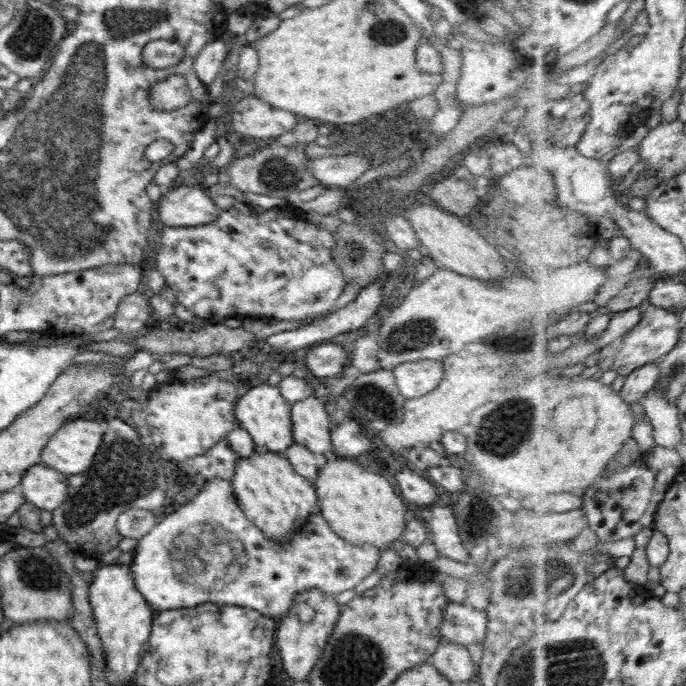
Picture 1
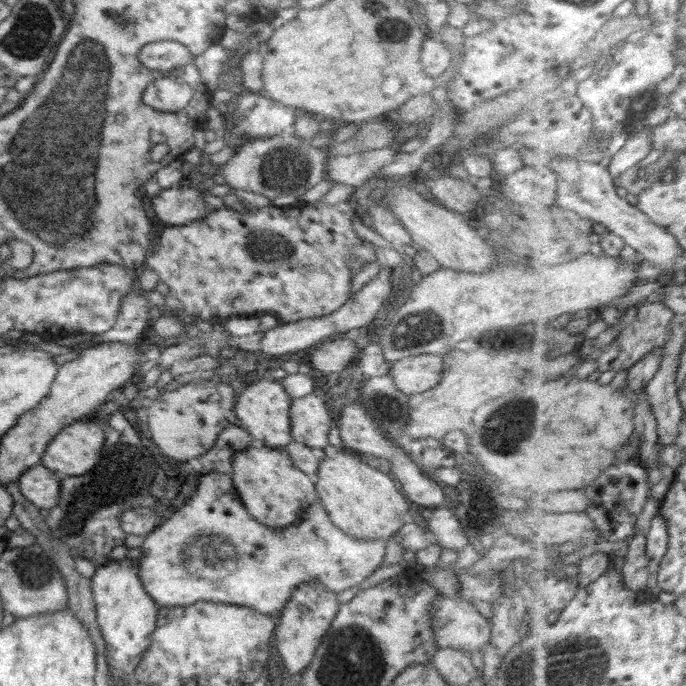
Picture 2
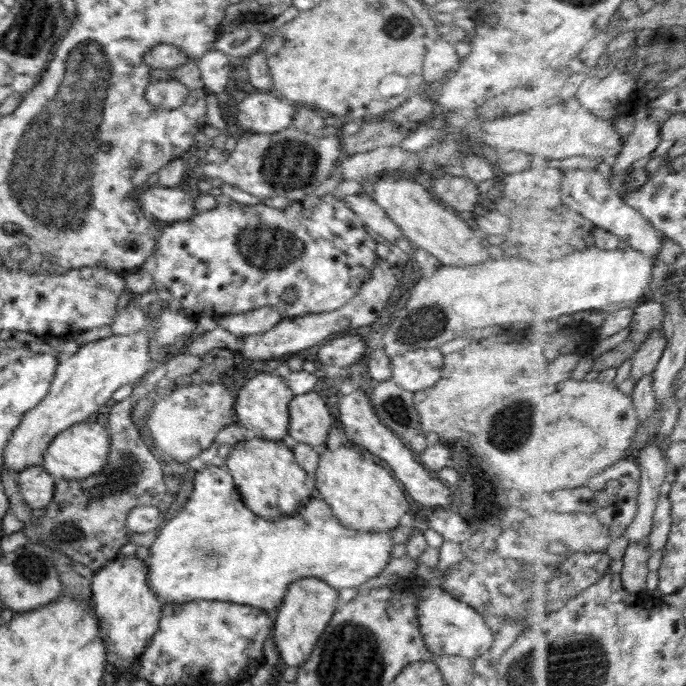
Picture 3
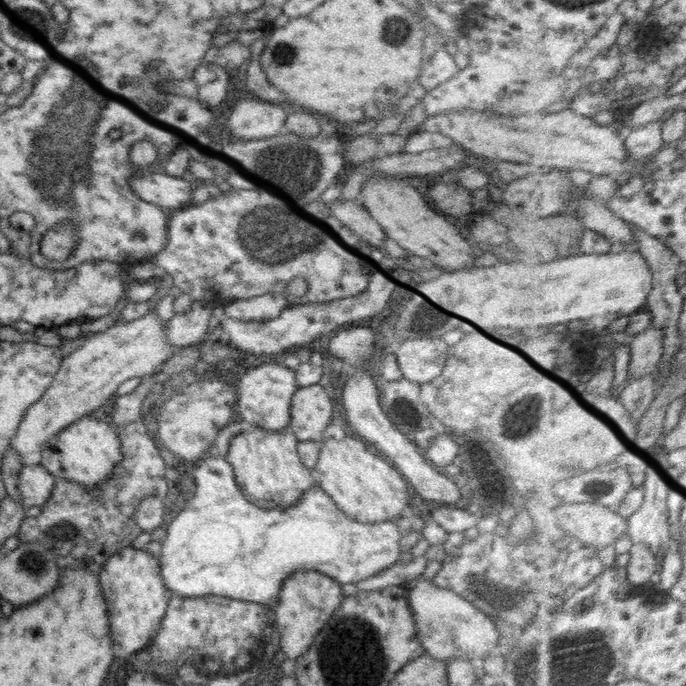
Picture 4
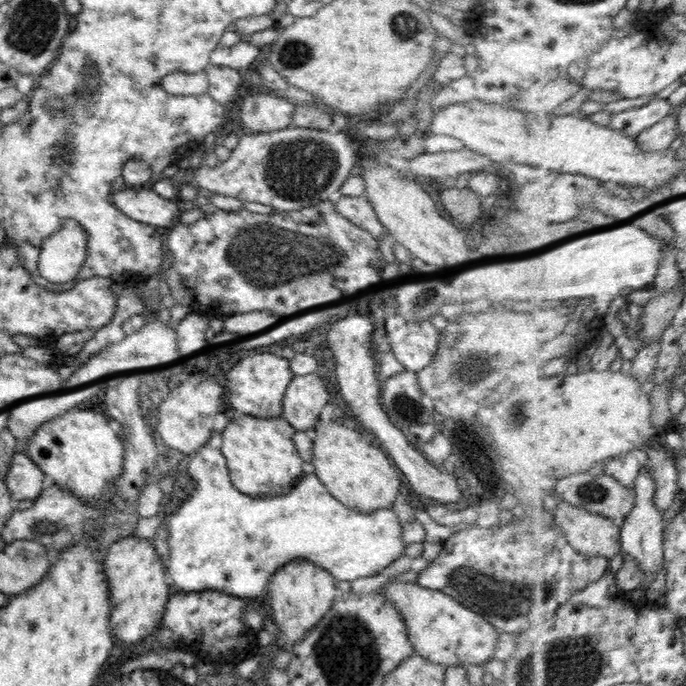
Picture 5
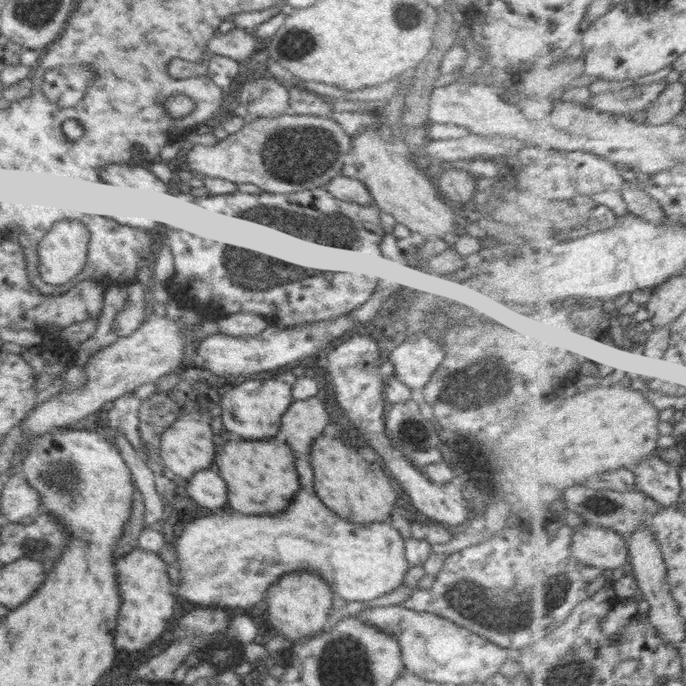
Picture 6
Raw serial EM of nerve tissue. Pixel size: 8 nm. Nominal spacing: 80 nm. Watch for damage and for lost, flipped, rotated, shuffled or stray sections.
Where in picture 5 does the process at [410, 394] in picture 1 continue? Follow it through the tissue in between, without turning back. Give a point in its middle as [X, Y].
[414, 345]

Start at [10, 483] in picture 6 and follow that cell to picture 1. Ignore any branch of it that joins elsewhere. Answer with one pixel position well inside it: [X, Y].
[43, 487]

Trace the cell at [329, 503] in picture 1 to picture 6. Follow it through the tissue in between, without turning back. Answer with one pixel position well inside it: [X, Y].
[355, 491]

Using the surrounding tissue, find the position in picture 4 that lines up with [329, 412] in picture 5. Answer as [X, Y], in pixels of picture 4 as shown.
[336, 420]

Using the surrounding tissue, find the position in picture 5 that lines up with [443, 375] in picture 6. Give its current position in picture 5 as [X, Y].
[440, 353]

